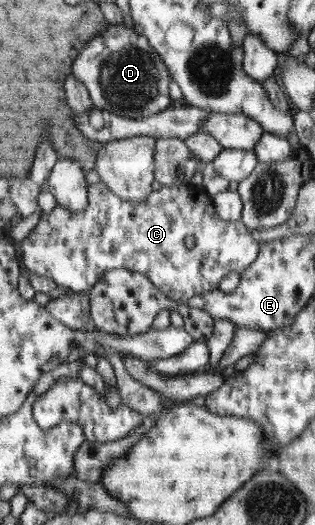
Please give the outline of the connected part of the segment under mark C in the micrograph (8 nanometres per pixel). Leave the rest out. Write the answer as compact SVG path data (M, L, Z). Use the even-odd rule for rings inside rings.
M102 182L89 185L87 210L76 213L65 206L55 206L50 213L41 215L33 231L18 246L25 269L30 274L47 276L66 291L89 293L107 272L125 268L144 273L168 298L175 301L178 309L187 307L188 301L196 295L217 290L229 273L235 271L242 275L256 262L260 247L261 242L254 238L252 229L241 221L221 220L214 196L202 185L162 186L143 202L129 202L110 191ZM189 235L196 238L191 249L185 245L185 237Z

